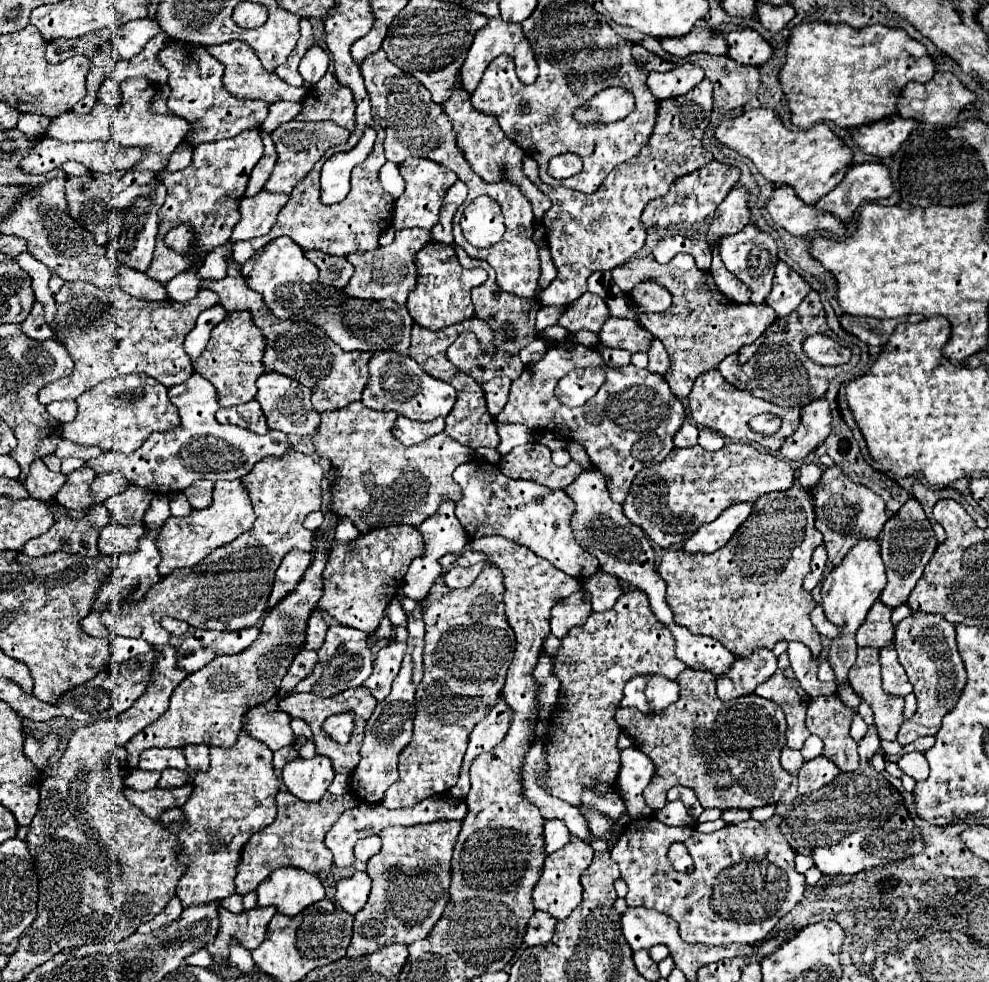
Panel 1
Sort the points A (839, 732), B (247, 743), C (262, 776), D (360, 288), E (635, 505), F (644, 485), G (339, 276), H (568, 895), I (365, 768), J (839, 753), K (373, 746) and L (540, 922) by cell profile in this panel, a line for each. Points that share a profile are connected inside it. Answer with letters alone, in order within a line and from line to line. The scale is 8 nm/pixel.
A J
B C
D
E F
G
H
I K
L

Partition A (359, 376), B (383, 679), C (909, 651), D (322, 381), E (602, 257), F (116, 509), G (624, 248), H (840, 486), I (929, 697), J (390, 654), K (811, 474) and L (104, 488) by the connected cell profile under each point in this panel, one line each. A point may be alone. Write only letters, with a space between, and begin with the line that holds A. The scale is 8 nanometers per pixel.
A D
B J
C I
E G
F
H
K
L

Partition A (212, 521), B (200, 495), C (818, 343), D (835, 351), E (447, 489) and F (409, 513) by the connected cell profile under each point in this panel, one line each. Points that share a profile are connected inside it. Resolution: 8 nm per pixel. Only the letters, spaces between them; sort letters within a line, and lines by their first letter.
A
B
C D
E F

